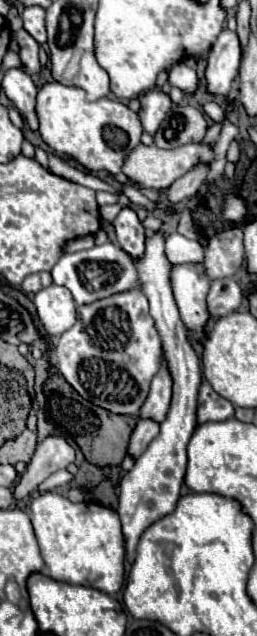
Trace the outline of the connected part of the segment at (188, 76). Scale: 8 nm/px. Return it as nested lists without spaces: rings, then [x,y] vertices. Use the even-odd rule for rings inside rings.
[[[178,63],[170,75],[168,75],[168,83],[172,87],[178,87],[184,95],[194,95],[200,87],[200,81],[198,81],[198,75],[194,69],[190,69],[188,65],[184,63]]]

